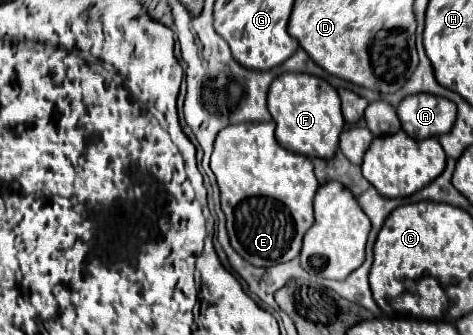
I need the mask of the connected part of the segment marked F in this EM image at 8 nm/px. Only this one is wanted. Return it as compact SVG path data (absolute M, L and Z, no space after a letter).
M282 74L276 78L268 92L268 110L276 124L276 140L282 148L308 158L334 158L338 138L344 128L338 92L322 78L310 74Z

